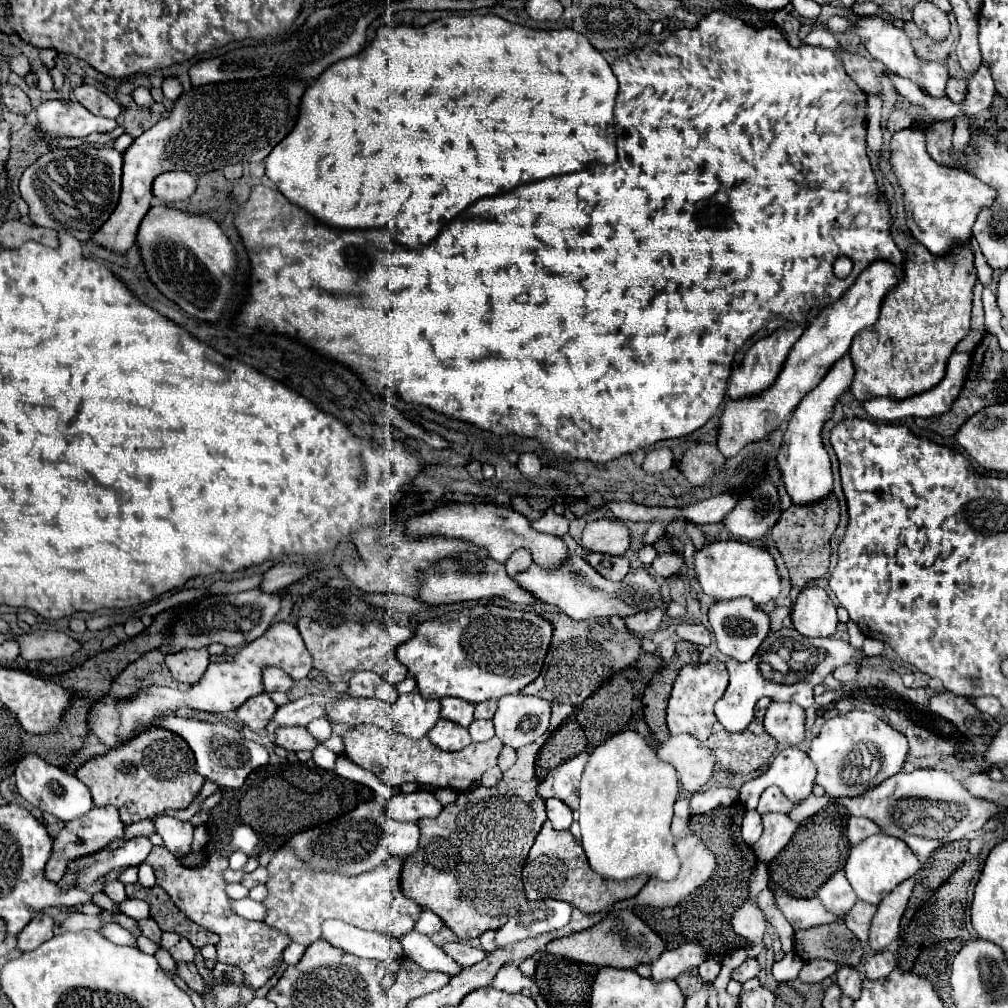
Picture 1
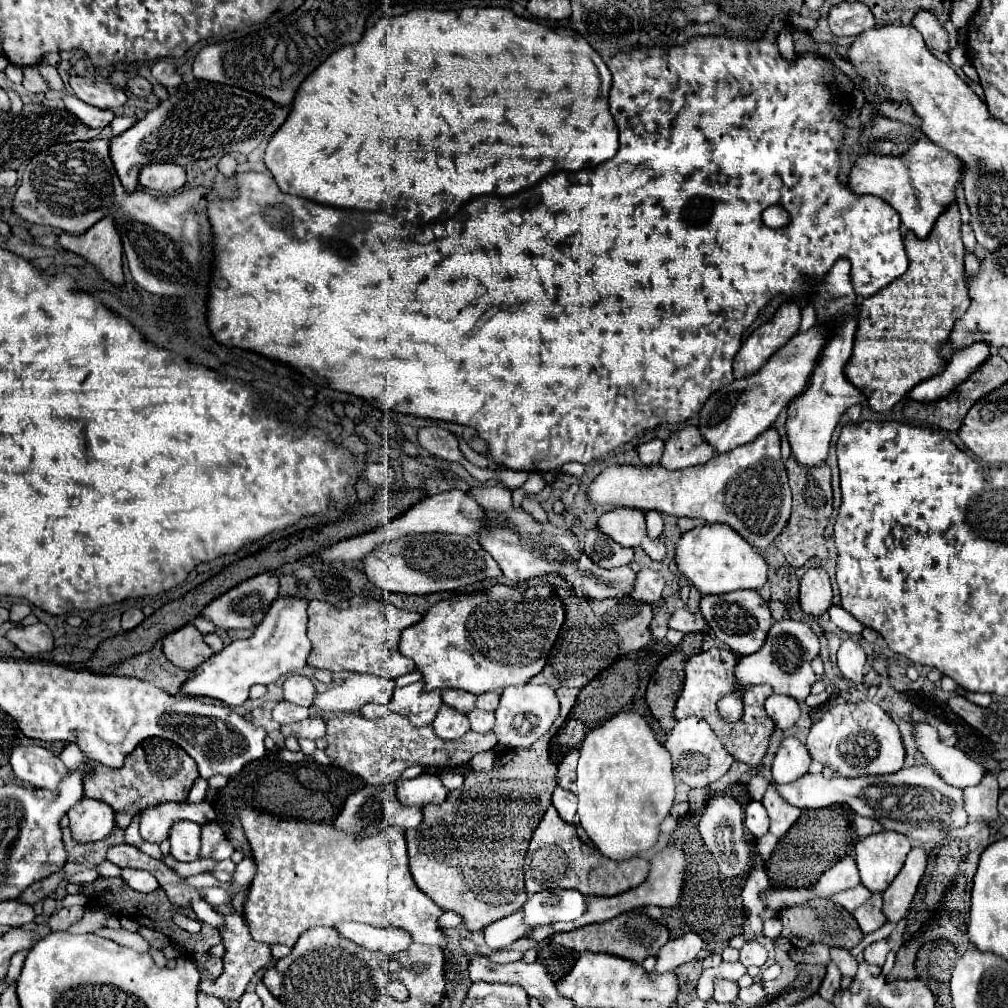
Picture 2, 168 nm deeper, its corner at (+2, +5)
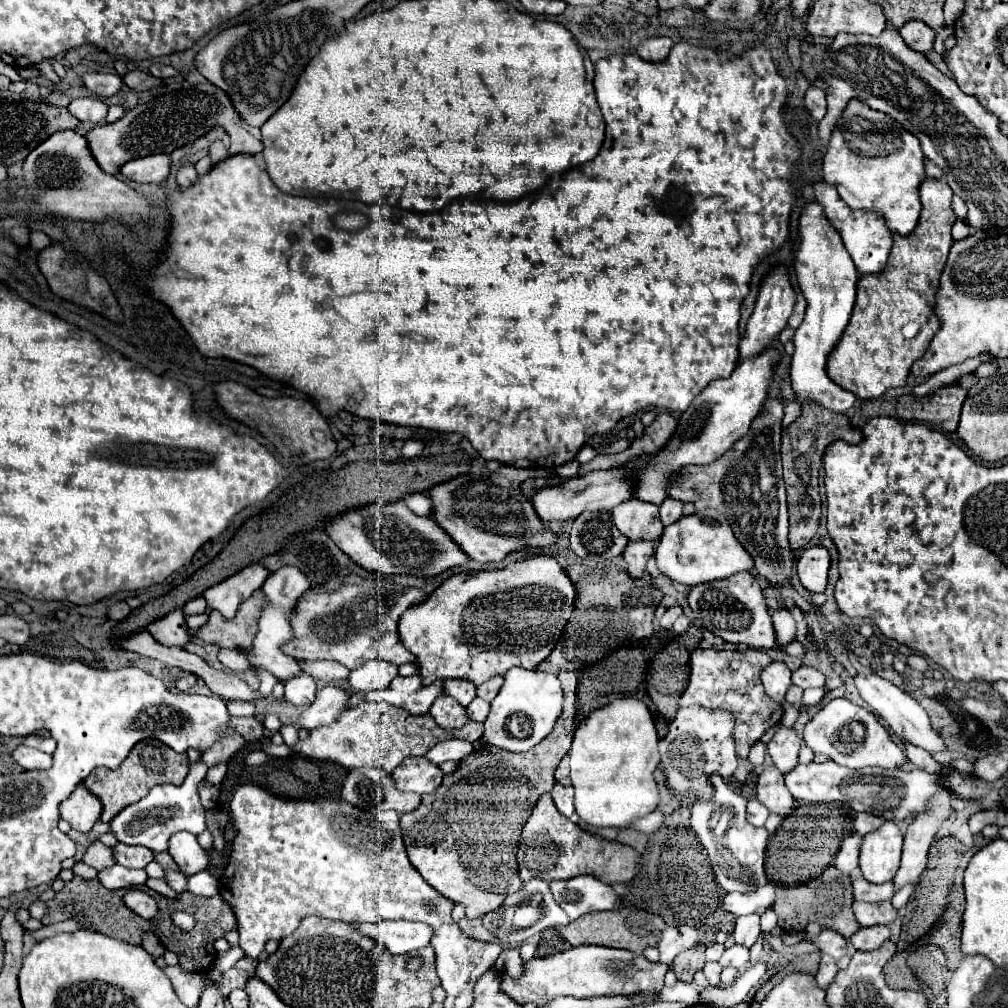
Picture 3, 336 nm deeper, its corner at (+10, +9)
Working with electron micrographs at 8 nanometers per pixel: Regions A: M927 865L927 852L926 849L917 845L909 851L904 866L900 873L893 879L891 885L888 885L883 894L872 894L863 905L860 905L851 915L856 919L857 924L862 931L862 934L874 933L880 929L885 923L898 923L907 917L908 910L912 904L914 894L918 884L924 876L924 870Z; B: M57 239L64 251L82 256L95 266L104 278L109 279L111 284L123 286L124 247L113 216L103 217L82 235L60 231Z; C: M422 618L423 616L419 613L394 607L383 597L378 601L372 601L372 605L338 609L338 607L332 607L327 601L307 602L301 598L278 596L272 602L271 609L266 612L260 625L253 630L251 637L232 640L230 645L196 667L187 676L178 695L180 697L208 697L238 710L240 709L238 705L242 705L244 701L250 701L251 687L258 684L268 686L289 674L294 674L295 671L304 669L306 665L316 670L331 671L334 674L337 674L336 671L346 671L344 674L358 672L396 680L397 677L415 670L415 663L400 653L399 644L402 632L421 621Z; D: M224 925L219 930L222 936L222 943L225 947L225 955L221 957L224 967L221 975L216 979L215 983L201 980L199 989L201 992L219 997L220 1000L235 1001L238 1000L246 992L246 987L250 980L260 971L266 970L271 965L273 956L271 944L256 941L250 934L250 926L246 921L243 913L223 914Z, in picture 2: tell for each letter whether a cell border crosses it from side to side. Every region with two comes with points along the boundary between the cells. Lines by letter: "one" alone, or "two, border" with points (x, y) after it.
A: two, border (881, 894), (881, 912), (886, 922)
B: one
C: two, border (307, 602), (306, 636), (311, 644), (311, 650), (307, 656), (307, 664)
D: one

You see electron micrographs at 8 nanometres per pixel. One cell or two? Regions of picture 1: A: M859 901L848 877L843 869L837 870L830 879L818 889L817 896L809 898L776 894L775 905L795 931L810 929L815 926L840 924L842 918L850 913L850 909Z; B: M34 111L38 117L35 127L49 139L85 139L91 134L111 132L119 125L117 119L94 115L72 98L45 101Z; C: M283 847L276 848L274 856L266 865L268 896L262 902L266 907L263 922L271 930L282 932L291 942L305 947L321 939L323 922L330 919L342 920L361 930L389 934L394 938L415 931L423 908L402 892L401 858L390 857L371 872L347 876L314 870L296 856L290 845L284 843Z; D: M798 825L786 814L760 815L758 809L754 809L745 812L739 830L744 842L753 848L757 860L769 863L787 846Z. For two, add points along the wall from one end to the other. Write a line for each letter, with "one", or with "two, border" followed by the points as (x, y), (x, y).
A: two, border (817, 894), (822, 904), (841, 918)
B: one
C: one
D: two, border (762, 815), (762, 833), (751, 845)

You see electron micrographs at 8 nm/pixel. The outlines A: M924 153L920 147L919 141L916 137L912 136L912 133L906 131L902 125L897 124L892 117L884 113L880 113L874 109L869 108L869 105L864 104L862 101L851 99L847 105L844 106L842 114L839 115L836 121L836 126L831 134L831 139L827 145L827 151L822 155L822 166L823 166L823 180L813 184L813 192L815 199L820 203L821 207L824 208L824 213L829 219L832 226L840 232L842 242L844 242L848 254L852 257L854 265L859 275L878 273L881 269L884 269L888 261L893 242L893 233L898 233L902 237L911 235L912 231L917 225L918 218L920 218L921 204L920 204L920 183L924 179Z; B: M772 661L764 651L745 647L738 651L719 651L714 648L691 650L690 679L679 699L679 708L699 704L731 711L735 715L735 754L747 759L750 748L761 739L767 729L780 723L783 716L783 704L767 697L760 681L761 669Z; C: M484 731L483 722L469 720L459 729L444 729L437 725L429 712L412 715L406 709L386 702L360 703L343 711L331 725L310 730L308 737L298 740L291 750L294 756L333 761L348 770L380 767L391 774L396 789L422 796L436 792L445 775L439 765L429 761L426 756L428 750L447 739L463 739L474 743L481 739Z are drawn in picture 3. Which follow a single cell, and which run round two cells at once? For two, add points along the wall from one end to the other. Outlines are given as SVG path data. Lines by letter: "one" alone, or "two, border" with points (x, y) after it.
A: two, border (822, 181), (831, 184), (849, 208), (865, 208), (877, 212), (892, 233)
B: one
C: two, border (425, 756), (408, 756), (391, 774)

